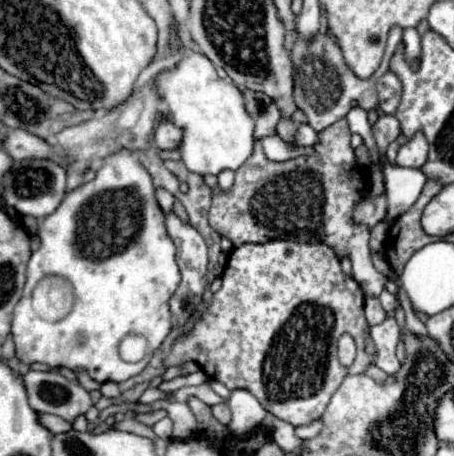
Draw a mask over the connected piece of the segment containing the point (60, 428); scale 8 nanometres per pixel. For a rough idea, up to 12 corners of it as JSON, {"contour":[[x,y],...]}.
{"contour":[[41,413],[39,423],[51,433],[71,429],[65,419],[51,413]]}

